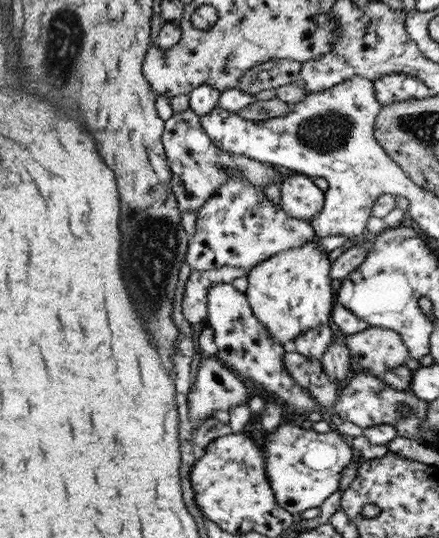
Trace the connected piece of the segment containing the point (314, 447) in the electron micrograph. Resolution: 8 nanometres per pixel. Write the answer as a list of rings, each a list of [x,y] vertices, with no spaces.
[[[284,419],[283,422],[270,436],[264,435],[265,443],[261,449],[265,475],[279,507],[290,514],[300,514],[305,509],[319,508],[327,497],[335,493],[342,471],[357,457],[350,449],[348,439],[333,429],[322,435],[312,429],[305,430],[291,420],[287,422]]]

